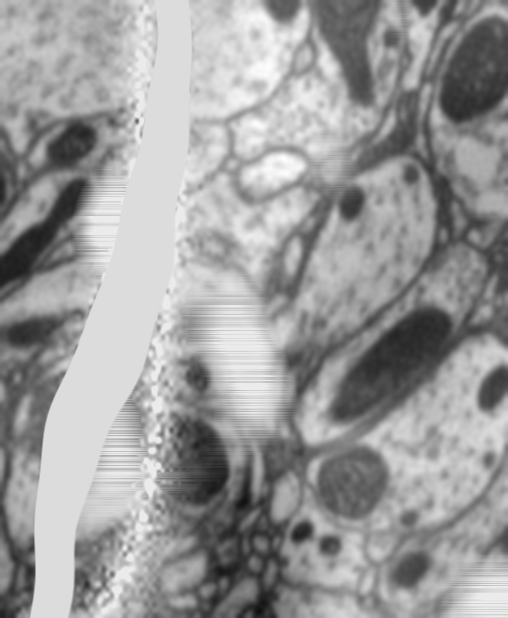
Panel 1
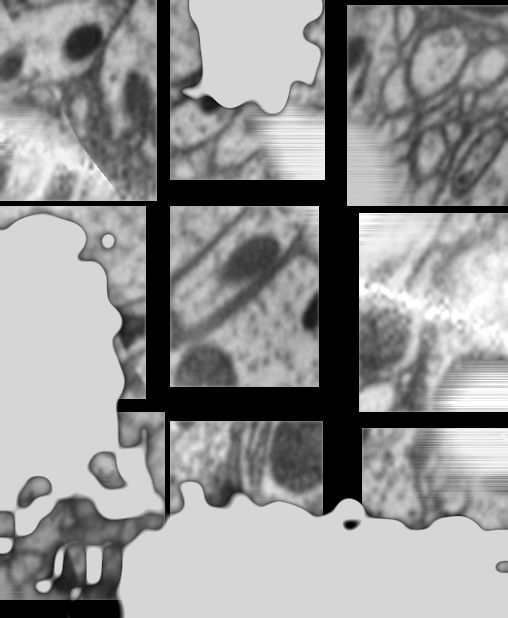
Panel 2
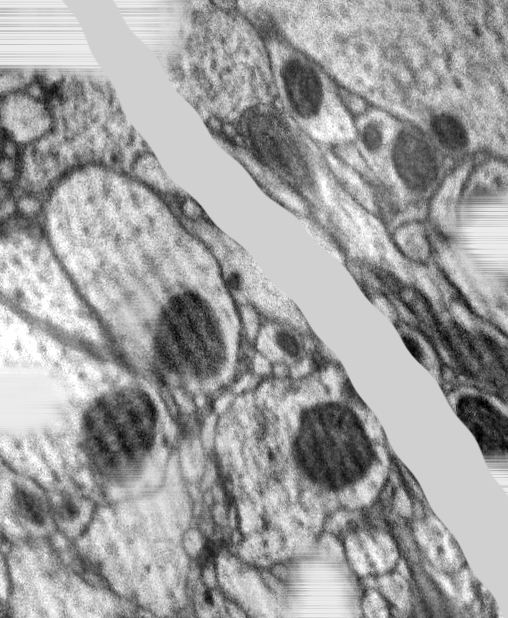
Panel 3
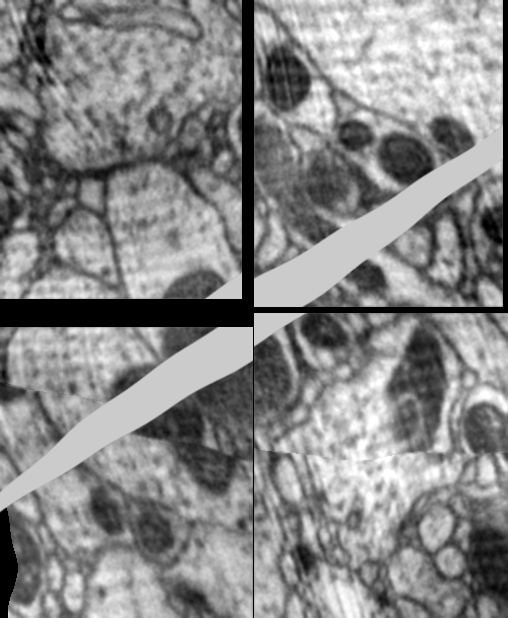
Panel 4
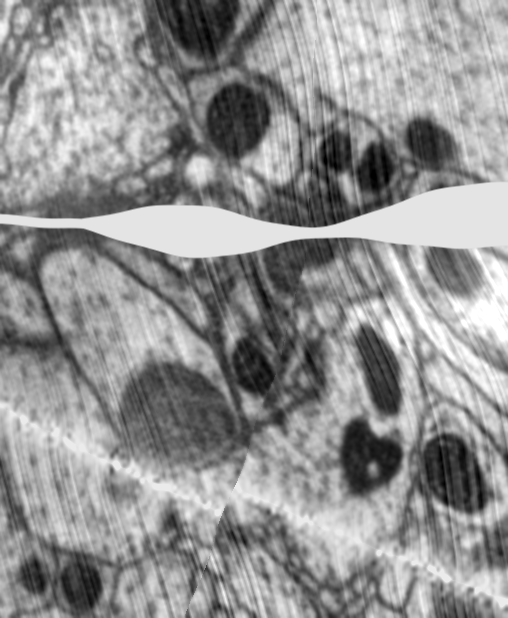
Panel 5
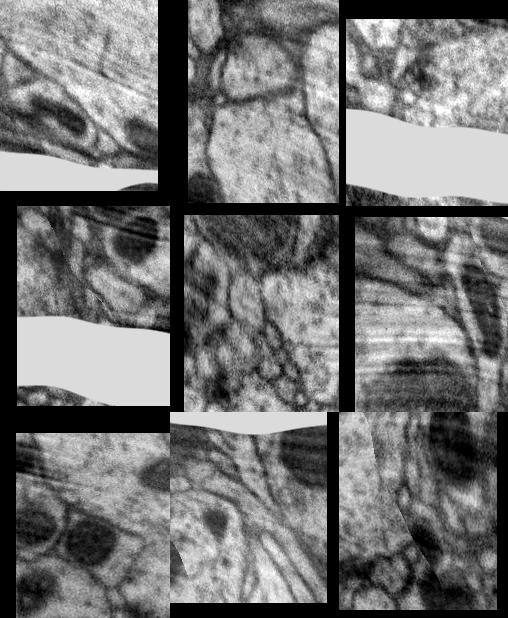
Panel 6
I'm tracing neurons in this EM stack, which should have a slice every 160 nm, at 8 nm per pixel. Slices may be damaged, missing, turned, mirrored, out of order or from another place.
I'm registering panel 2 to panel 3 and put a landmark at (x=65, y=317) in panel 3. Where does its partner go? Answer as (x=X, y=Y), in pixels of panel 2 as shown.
(x=238, y=263)

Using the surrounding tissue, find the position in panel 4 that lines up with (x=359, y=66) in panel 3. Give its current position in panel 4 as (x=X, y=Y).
(x=343, y=73)

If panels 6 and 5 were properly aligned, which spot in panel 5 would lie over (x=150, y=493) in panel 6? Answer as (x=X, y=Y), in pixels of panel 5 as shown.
(x=123, y=496)

